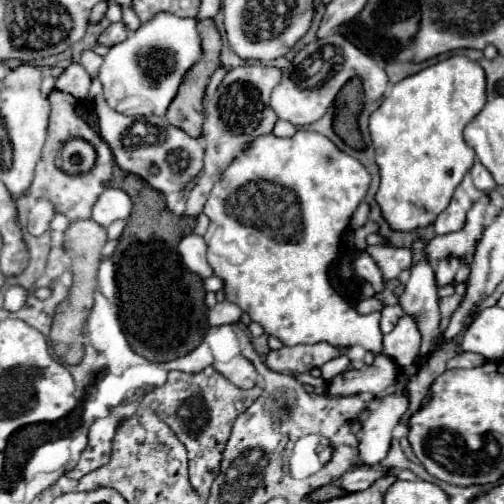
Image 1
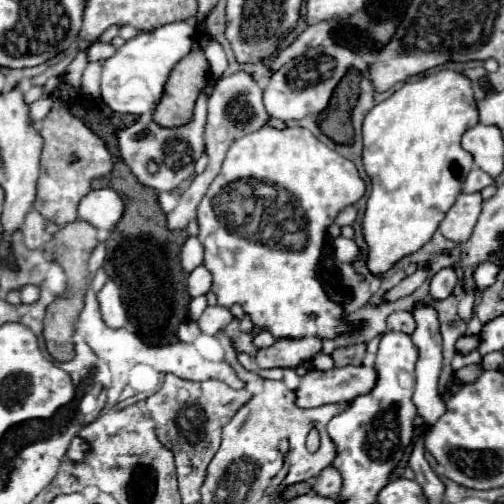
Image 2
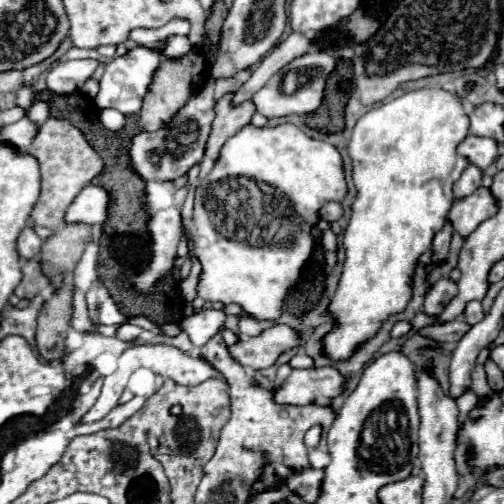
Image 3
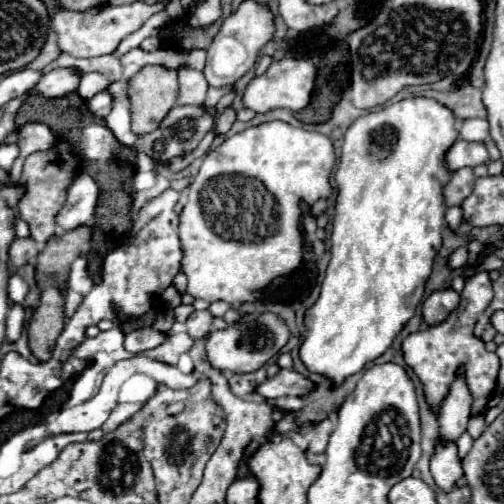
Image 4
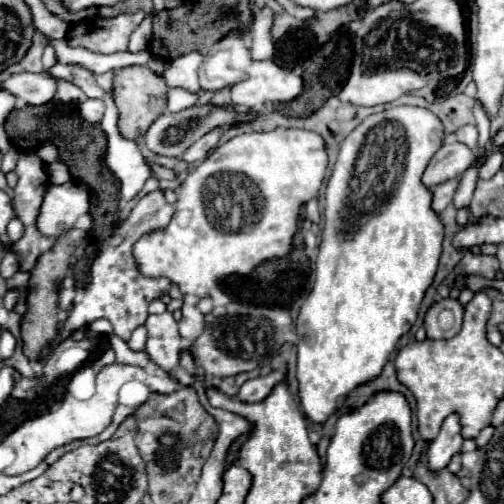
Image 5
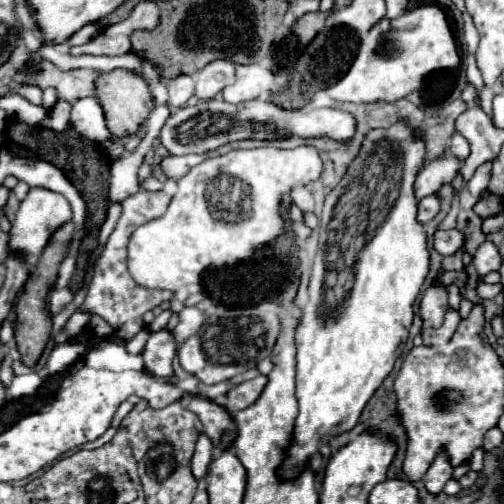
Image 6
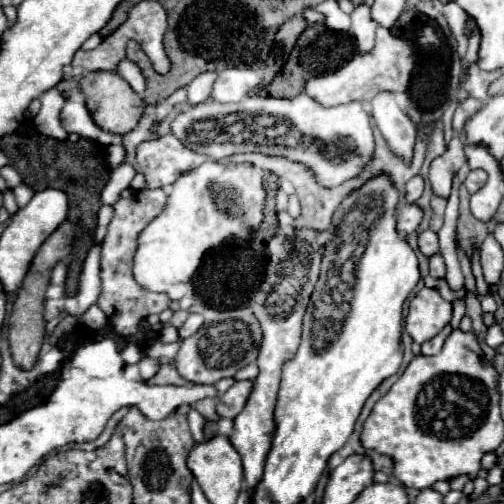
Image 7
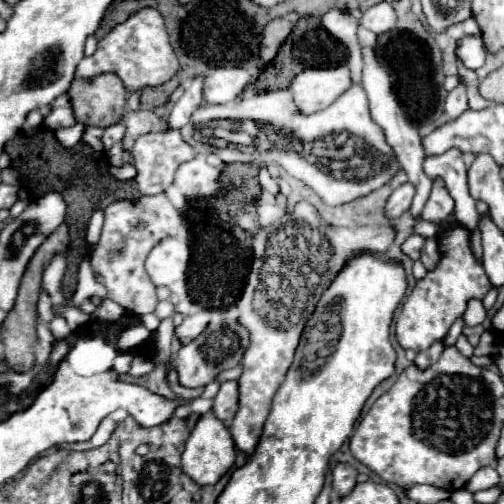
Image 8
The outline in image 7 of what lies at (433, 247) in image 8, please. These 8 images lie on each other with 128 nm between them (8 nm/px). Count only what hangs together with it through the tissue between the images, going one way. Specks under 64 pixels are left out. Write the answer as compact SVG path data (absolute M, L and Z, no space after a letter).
M440 254L430 258L430 276L434 278L444 278L446 276L446 266L444 266L444 258Z

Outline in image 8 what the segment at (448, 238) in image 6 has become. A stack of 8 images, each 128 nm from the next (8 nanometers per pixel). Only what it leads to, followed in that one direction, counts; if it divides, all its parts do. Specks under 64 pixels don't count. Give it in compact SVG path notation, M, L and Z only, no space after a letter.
M412 234L404 244L402 244L402 250L412 258L412 260L418 260L420 258L420 248L424 246L424 236L420 234Z

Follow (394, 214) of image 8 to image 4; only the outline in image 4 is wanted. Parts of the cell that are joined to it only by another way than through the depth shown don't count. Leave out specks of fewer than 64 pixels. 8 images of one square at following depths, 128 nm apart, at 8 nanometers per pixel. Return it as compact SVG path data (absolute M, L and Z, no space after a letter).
M458 140L446 152L446 164L450 170L460 170L464 166L476 168L476 166L486 164L486 162L488 162L488 148L484 146L484 142Z

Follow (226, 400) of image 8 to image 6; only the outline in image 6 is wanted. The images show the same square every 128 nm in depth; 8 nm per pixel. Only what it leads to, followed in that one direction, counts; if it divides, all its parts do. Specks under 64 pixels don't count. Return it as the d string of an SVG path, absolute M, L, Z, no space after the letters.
M258 374L256 378L234 386L228 392L228 404L226 404L228 412L238 412L238 410L244 410L244 408L252 406L260 398L260 392L264 390L266 382L268 382L268 376Z

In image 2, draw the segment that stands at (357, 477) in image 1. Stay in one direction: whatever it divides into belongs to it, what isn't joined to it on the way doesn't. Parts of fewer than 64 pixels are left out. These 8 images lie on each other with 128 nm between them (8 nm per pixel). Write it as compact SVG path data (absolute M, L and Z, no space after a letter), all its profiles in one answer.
M328 466L316 480L314 484L314 492L320 496L338 496L342 488L342 480L340 480L340 472L336 472L336 468Z

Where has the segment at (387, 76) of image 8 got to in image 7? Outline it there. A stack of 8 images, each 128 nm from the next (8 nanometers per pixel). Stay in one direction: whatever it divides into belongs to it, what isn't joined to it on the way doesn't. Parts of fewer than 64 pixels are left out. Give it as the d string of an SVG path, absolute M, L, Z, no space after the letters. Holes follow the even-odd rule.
M360 4L352 10L350 14L350 32L354 34L356 42L358 42L358 48L360 52L366 52L374 46L374 34L376 34L376 20L372 20L370 16L370 6L368 4ZM382 92L370 100L370 112L374 116L374 122L378 130L388 140L392 152L402 156L404 160L410 160L416 128L410 122L410 118L402 112L402 108L396 102L396 96L390 92Z

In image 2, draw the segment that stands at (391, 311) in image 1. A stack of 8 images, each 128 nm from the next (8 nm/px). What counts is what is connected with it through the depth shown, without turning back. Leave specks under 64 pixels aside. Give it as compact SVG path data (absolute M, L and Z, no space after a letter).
M394 312L388 316L386 324L388 324L388 330L402 330L408 334L412 334L414 330L414 320L410 312Z

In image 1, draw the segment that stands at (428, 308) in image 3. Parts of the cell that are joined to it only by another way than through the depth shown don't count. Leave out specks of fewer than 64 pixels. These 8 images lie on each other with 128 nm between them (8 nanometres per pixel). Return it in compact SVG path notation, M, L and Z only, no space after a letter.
M450 256L450 258L442 258L436 262L436 280L440 286L446 286L454 280L454 274L458 270L458 266L462 264L462 258Z

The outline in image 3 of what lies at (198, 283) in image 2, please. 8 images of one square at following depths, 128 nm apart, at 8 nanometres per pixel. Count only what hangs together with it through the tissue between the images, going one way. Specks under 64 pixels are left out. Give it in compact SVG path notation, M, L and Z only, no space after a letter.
M198 260L192 262L192 270L190 270L190 276L184 278L180 282L180 294L186 302L192 302L196 296L198 296L198 282L200 282L200 276L202 276L202 266Z

